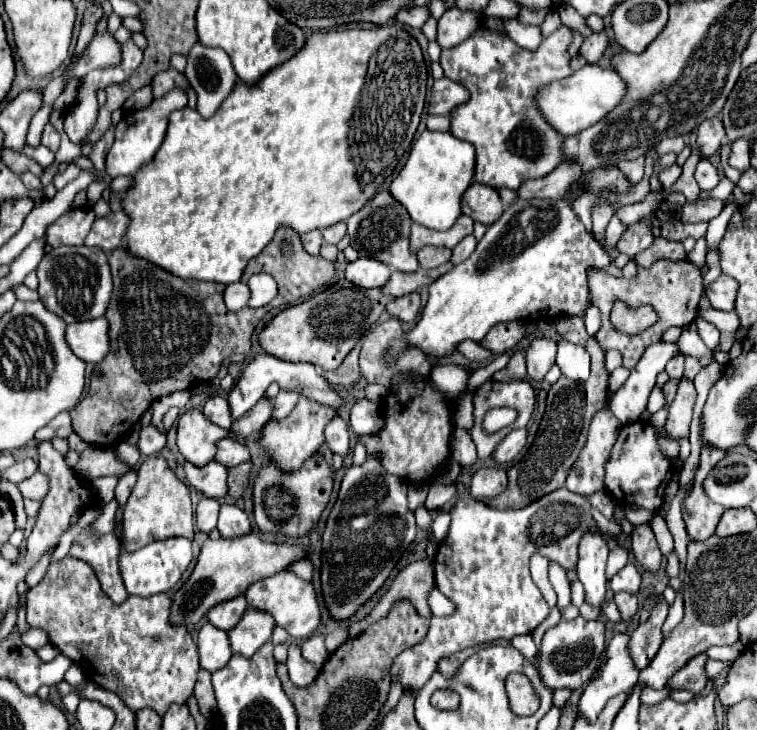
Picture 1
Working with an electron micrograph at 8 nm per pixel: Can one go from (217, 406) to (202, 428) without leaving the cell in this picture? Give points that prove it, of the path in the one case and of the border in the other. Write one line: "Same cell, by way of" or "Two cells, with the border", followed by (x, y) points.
Two cells, with the border (201, 408), (203, 414), (211, 422), (213, 422), (213, 424), (217, 424), (217, 426), (220, 426), (221, 428), (228, 430)

